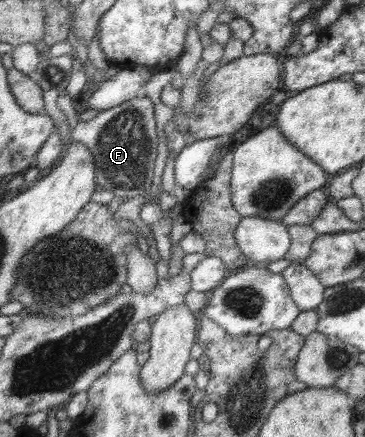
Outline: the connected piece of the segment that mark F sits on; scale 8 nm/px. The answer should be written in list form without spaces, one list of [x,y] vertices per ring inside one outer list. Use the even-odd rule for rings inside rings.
[[[141,92],[129,101],[97,113],[93,119],[77,122],[70,133],[71,139],[82,143],[91,154],[98,188],[126,198],[149,190],[153,161],[157,153],[153,107],[153,103]]]

